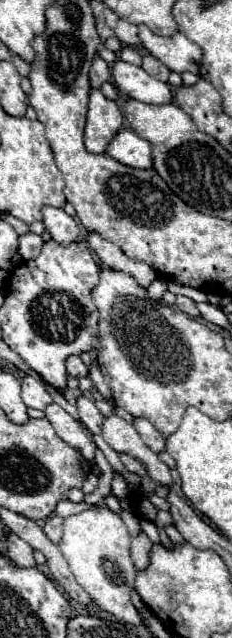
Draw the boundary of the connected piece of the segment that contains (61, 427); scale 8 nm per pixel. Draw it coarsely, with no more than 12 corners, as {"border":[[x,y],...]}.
{"border":[[63,407],[45,409],[55,433],[87,461],[93,461],[95,441]]}

